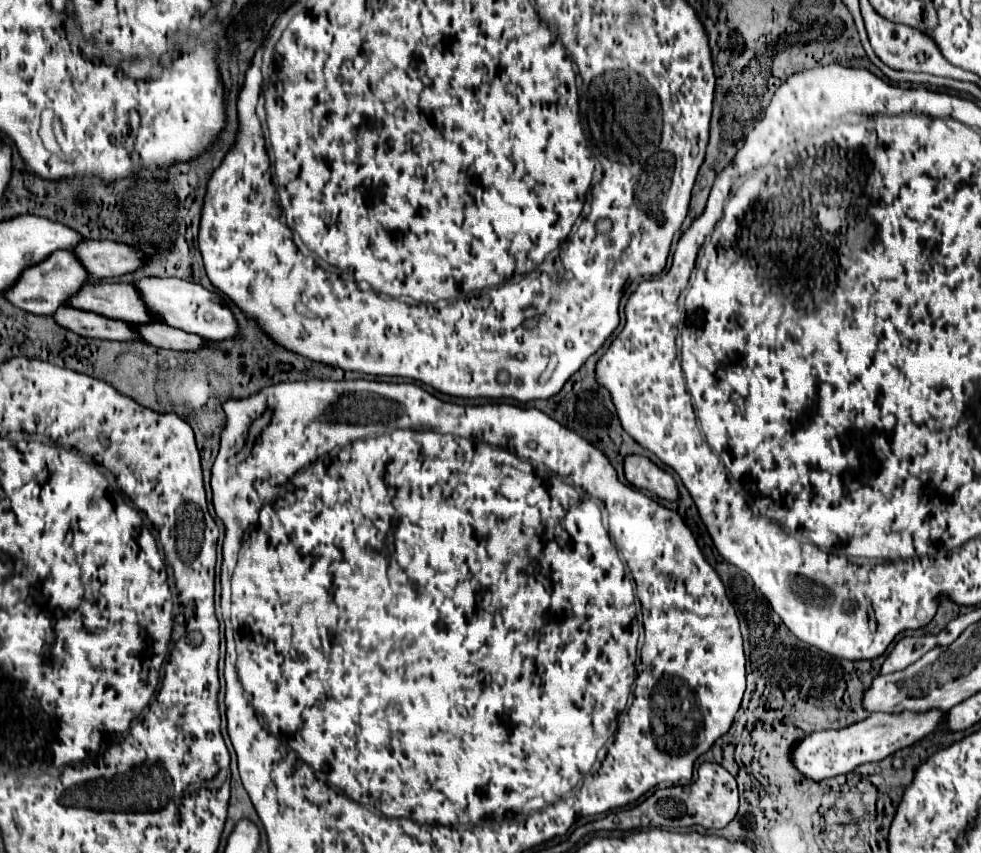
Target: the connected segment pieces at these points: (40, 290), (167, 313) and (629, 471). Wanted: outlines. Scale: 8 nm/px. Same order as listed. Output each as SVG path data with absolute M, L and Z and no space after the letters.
M59 250L53 252L47 260L37 264L35 268L27 268L15 286L5 292L5 296L15 304L17 308L23 308L27 312L35 312L39 316L51 316L59 306L65 306L87 282L91 280L89 272L81 264L81 260L71 250Z
M141 278L135 284L147 296L147 304L151 304L153 308L159 308L159 312L163 312L163 320L169 326L181 328L191 334L199 334L211 342L237 338L239 324L237 324L233 312L229 310L229 306L223 304L223 300L217 292L211 292L211 290L203 288L201 284L189 282L189 280L179 280L179 278Z
M629 454L623 458L623 470L627 482L641 490L649 490L665 500L677 500L679 492L671 474L661 470L655 462L641 454Z

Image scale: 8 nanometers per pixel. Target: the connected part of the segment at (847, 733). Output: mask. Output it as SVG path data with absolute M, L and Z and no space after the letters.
M931 708L929 712L907 712L907 710L897 714L875 712L869 718L849 728L815 732L809 738L801 740L793 748L793 762L799 768L799 772L811 780L823 780L823 778L833 778L837 774L847 774L861 764L881 762L883 758L895 754L897 750L907 748L913 742L925 738L927 734L935 732L941 726L945 716L947 712L939 708Z

